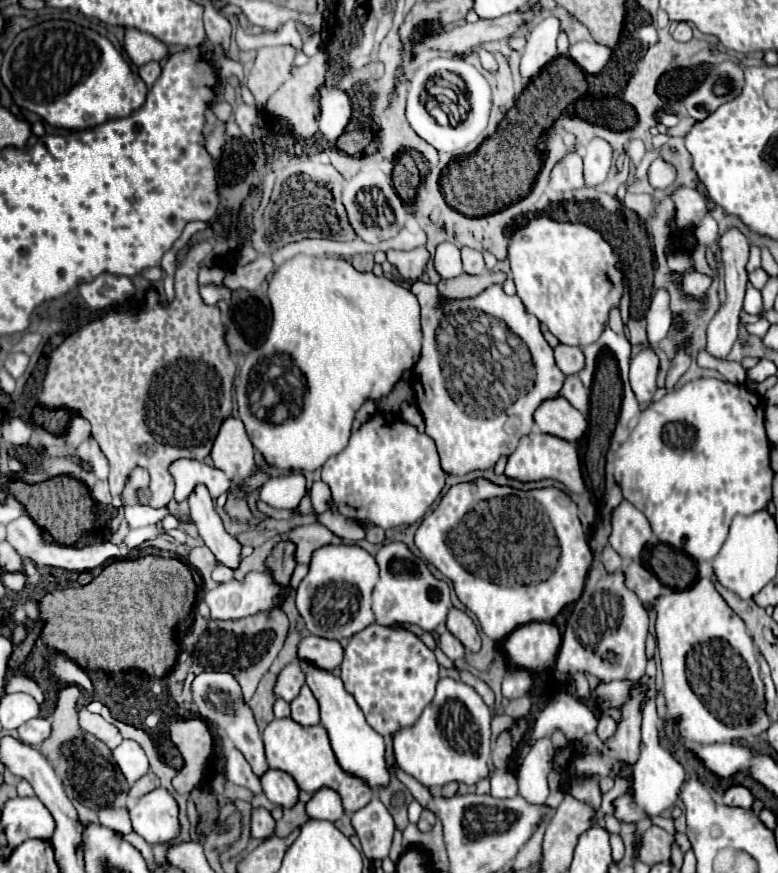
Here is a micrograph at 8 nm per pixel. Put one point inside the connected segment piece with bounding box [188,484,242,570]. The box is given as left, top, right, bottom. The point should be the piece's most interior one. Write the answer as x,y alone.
227,550

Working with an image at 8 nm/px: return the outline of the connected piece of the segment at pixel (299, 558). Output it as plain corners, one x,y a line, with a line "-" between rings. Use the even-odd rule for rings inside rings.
310,524
310,526
298,526
292,528
286,536
288,542
294,544
294,560
296,564
306,564
310,560
310,554
320,548
326,546
330,542
340,542
338,536
334,536
328,528
324,528
322,524

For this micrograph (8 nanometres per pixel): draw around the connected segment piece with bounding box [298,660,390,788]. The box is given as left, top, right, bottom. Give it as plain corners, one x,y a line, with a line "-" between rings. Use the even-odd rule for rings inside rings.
300,660
298,664
300,664
300,670
306,676
308,688
312,690
312,694
318,700
320,718
322,718
324,728
328,730
330,744
332,744
332,750
336,754
338,764
346,772
350,772
358,778
364,778
372,788
386,786
388,780
390,780
390,770
386,768
386,760
384,760
384,740
374,728
368,726
360,706
354,700
354,696
350,692
346,692
342,680
338,676
334,676
332,672
322,670
308,660

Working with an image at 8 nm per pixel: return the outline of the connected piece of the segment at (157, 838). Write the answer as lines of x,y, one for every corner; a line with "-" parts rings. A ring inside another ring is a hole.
156,788
130,808
130,822
134,832
148,844
170,844
180,830
176,800
168,794
168,790

